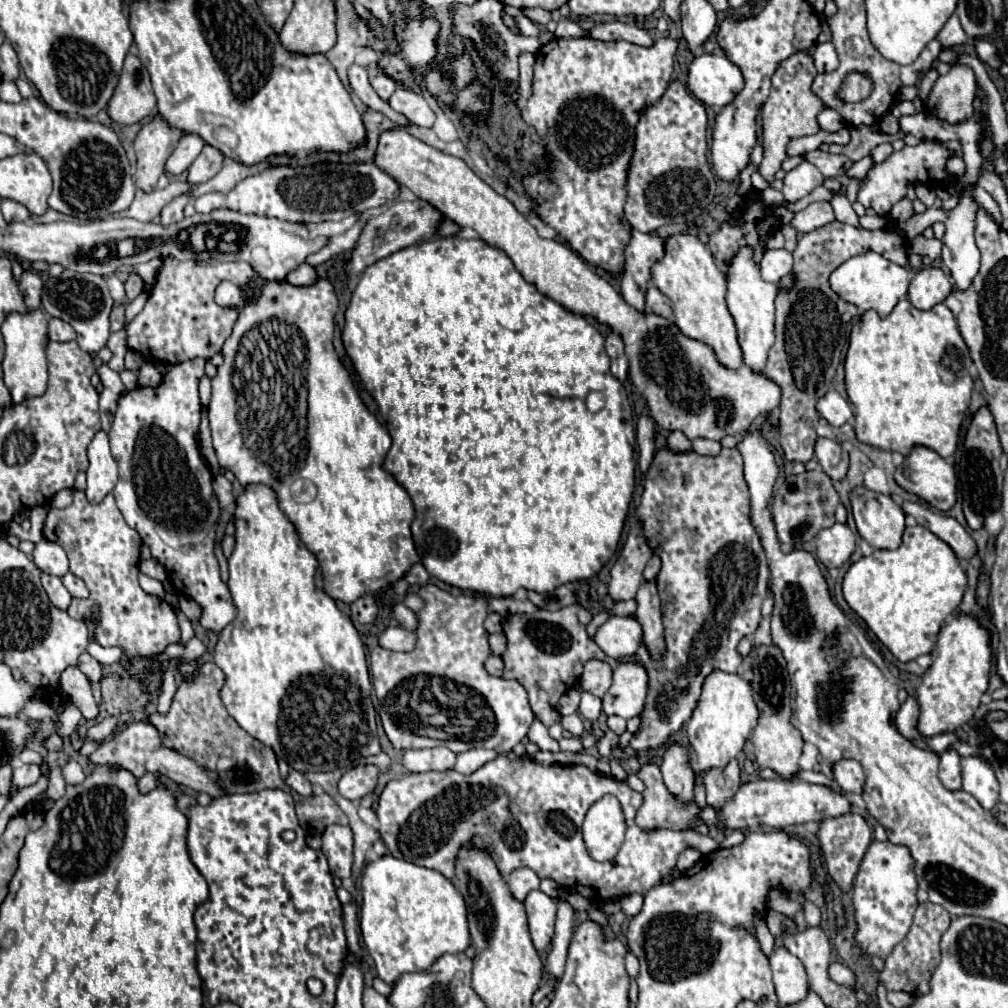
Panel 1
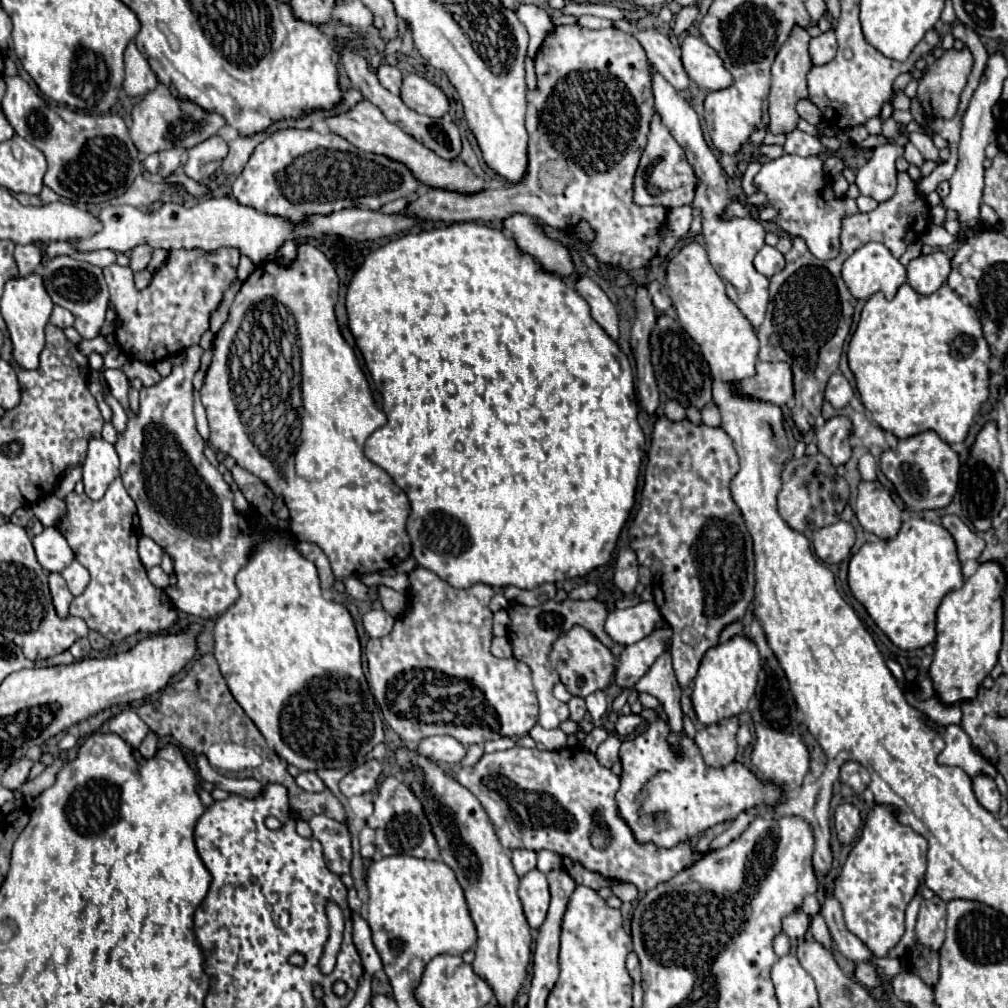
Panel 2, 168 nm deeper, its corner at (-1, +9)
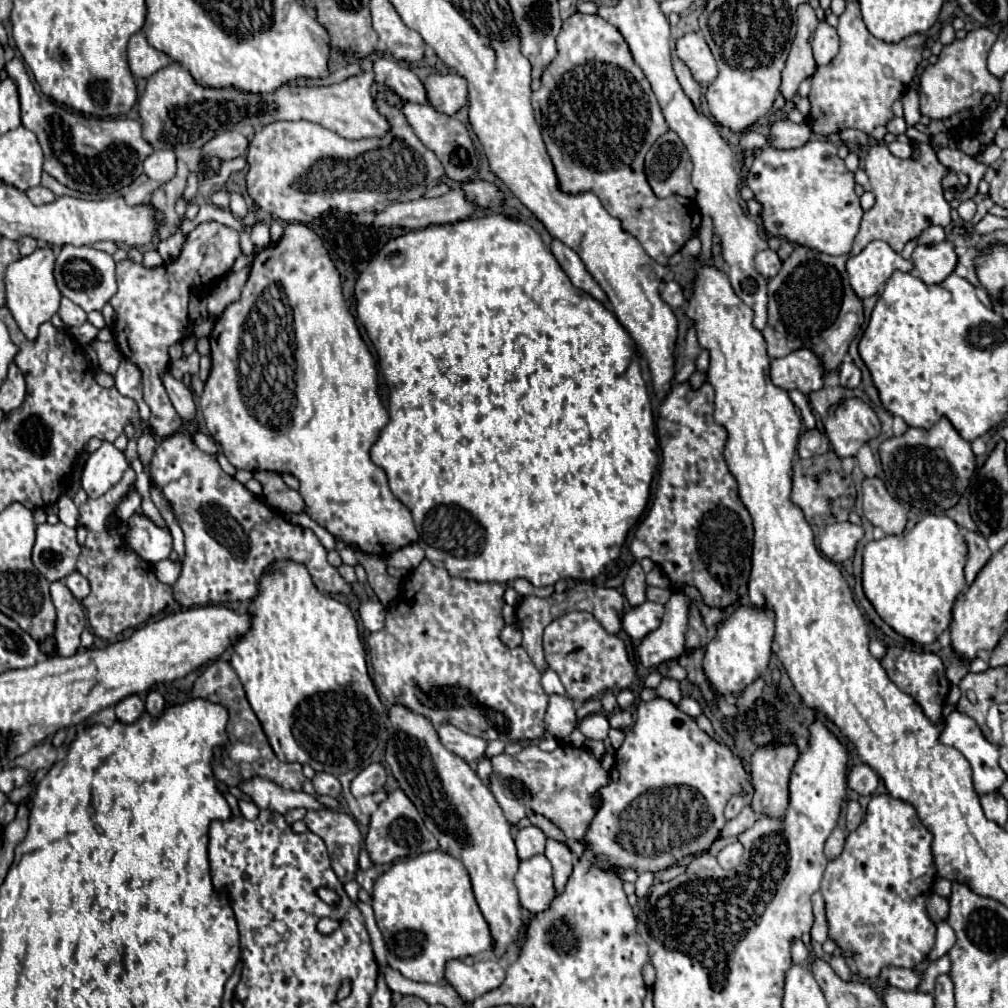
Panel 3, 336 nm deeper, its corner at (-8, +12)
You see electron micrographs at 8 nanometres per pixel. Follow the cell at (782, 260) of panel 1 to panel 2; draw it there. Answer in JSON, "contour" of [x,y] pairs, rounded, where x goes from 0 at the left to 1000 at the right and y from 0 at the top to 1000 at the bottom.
{"contour":[[[758,243],[758,245],[750,251],[750,255],[748,255],[748,265],[750,265],[750,269],[754,269],[756,273],[766,275],[766,273],[770,273],[772,269],[778,267],[778,255],[776,255],[776,251],[774,251],[770,245]]]}

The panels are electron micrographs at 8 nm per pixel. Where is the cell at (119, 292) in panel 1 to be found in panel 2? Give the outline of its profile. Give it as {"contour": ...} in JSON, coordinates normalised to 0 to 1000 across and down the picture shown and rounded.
{"contour":[[[220,245],[220,247],[214,247],[212,251],[204,251],[200,247],[175,247],[175,249],[167,251],[165,263],[153,271],[149,283],[143,287],[135,287],[129,265],[119,265],[117,261],[103,265],[103,275],[105,275],[107,287],[109,287],[109,303],[115,311],[113,334],[115,334],[119,348],[127,356],[141,358],[141,360],[155,360],[159,356],[165,356],[169,352],[175,352],[175,350],[194,342],[198,338],[200,330],[206,328],[208,311],[218,301],[226,283],[234,277],[236,257],[238,257],[238,251],[232,245]]]}

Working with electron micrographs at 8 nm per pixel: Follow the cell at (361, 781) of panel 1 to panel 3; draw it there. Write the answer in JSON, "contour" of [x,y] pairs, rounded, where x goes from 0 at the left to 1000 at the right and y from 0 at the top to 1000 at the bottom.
{"contour":[[[370,756],[370,758],[366,758],[362,764],[358,764],[358,766],[350,772],[350,776],[348,776],[348,788],[350,788],[352,792],[362,790],[362,788],[370,788],[370,786],[374,786],[376,782],[380,782],[382,772],[384,772],[384,766],[382,766],[380,758]]]}

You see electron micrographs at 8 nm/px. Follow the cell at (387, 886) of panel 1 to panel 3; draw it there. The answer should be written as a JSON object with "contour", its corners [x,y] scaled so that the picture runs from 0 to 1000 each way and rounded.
{"contour":[[[438,843],[392,855],[372,873],[368,891],[384,938],[384,956],[406,972],[436,976],[443,952],[487,942],[485,919],[471,895],[461,859]]]}

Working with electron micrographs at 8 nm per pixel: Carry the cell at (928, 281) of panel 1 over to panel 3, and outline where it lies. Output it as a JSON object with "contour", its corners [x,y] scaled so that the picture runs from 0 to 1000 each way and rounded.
{"contour":[[[936,238],[928,244],[910,244],[904,260],[908,262],[908,270],[912,270],[912,276],[918,282],[932,282],[941,272],[945,272],[949,264],[949,252],[945,242]]]}

